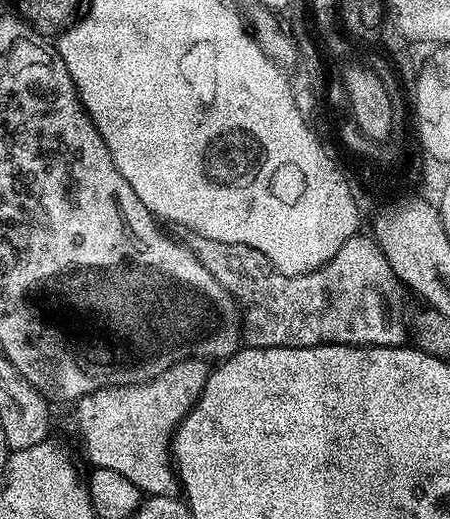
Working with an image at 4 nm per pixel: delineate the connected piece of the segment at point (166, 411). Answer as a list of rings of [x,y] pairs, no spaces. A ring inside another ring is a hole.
[[[185,358],[175,362],[168,370],[147,382],[131,385],[103,386],[84,398],[74,407],[79,417],[79,434],[87,449],[87,458],[92,467],[113,469],[135,484],[143,496],[176,497],[180,493],[179,475],[173,465],[173,439],[175,430],[183,423],[183,417],[195,407],[207,383],[209,366],[201,358]]]

